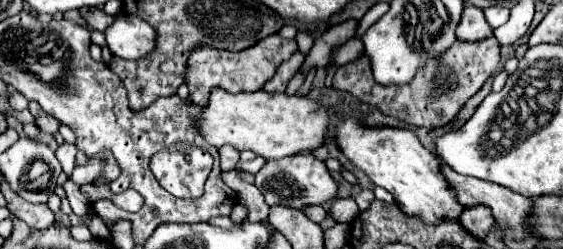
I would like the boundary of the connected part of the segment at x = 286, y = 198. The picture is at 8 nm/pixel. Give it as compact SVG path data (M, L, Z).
M309 153L267 161L263 169L255 175L255 185L265 195L267 205L285 205L285 207L295 207L295 209L303 209L307 205L329 203L335 199L335 193L337 193L337 185L333 177L329 175L325 163Z

